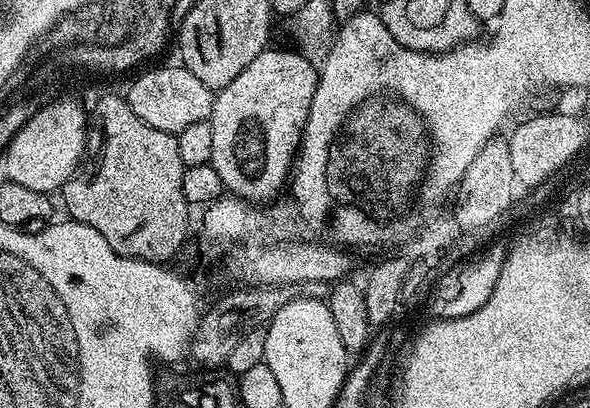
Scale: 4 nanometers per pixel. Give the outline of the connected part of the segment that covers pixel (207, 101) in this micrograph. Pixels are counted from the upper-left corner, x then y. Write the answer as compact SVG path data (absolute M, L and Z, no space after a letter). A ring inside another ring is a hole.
M180 63L165 65L162 69L149 69L129 85L127 100L131 111L151 127L176 134L191 123L209 120L213 114L214 90L208 89L196 75L191 75Z

